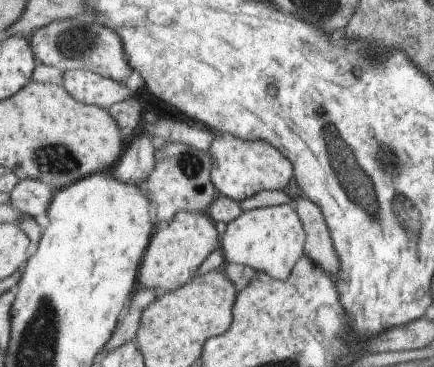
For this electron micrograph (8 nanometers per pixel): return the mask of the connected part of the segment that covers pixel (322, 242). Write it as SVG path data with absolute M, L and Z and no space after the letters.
M305 195L295 197L293 205L307 227L307 255L335 279L335 275L341 271L341 259L335 251L335 241L331 239L331 229L323 209L309 197L305 199Z

